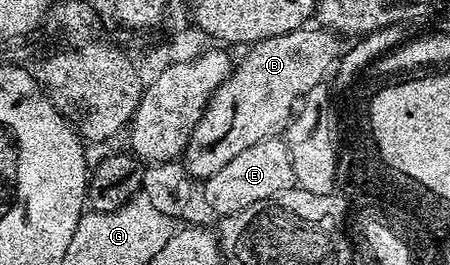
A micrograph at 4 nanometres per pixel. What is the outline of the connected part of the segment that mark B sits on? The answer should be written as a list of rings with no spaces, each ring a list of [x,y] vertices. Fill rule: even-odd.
[[[305,26],[251,45],[228,78],[216,87],[202,118],[194,126],[183,155],[189,176],[200,182],[208,180],[226,162],[242,154],[246,146],[280,136],[292,123],[298,101],[307,97],[311,88],[319,89],[325,83],[324,75],[330,72],[328,64],[335,65],[342,55],[340,43],[341,37],[335,32]]]

